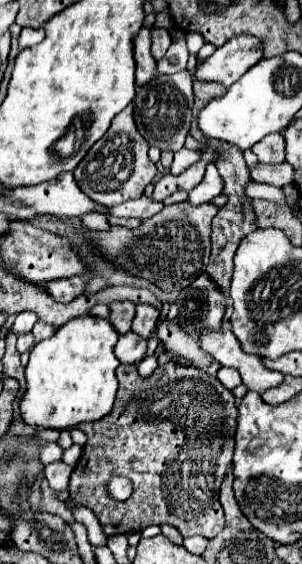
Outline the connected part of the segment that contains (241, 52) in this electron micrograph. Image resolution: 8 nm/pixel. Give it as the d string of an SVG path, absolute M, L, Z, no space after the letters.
M233 36L221 48L213 52L203 64L197 66L195 78L205 82L219 82L231 86L237 82L251 66L263 58L263 44L253 36Z

